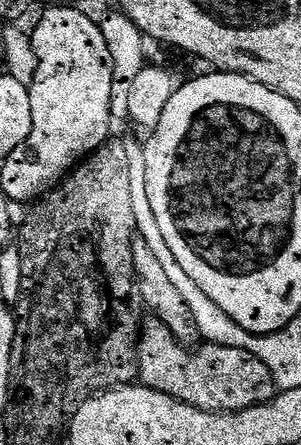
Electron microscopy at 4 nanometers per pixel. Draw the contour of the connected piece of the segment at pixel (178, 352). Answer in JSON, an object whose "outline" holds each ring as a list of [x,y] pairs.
{"outline":[[[155,318],[145,319],[140,329],[136,371],[143,387],[164,392],[183,404],[207,412],[241,412],[256,404],[271,404],[278,395],[270,370],[254,354],[207,342],[193,348],[182,345]]]}

